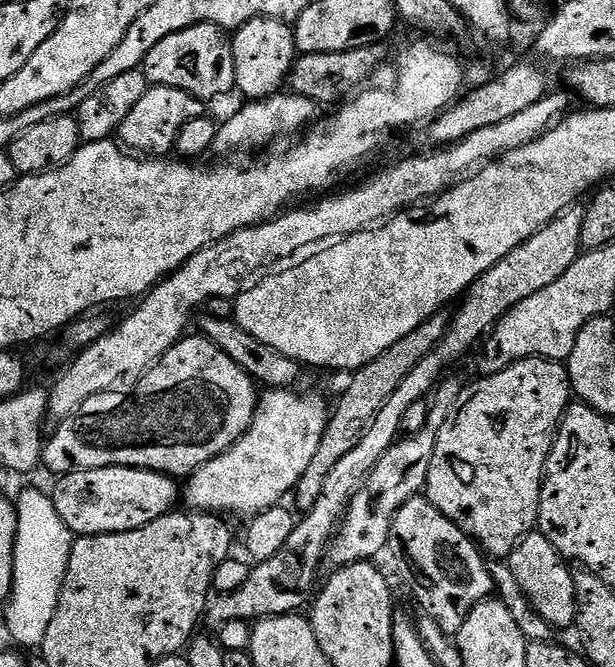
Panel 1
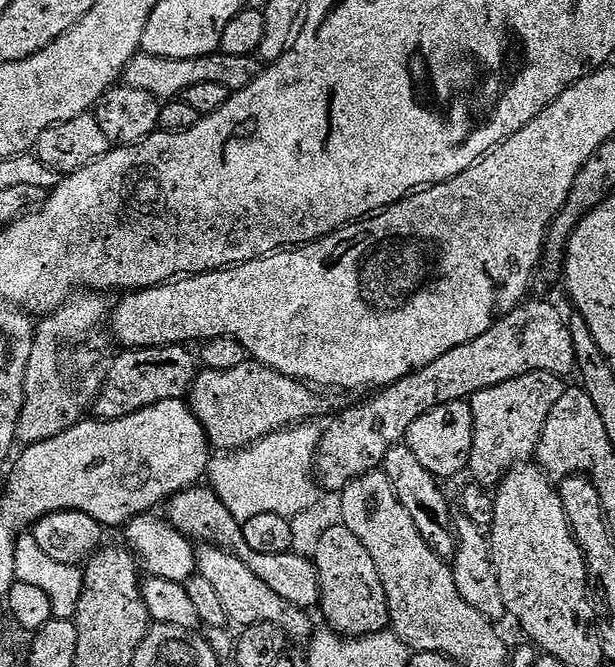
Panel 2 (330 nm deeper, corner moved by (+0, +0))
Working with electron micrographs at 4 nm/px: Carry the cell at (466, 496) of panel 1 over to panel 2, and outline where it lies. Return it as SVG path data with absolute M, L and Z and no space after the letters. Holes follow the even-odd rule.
M527 372L525 376L514 378L510 382L502 382L493 388L487 388L471 397L472 413L474 414L474 442L472 453L468 459L468 468L472 472L471 479L480 487L495 489L500 481L529 456L535 457L536 447L540 445L542 430L550 410L554 410L554 402L562 398L565 381L549 372Z

